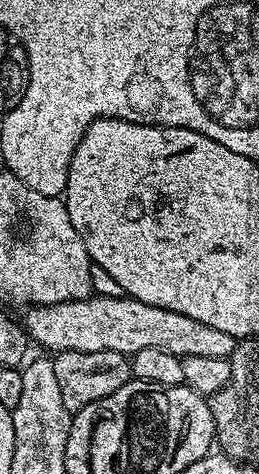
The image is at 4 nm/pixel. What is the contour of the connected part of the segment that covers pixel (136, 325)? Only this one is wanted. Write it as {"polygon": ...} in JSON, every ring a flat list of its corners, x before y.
{"polygon":[[92,296,62,302,52,306,32,306,21,318,28,339,35,342,47,352,72,350,73,352,121,352,125,355,141,352,141,348,162,348,164,352,173,352,177,357,185,359,189,356,219,356,230,358,235,351,236,338,229,336,229,332,221,332,218,328,209,328,209,324,201,324,201,320,192,320,189,316,181,316,181,312,169,312,165,308,157,308,153,304,145,304,136,298,100,298]]}

